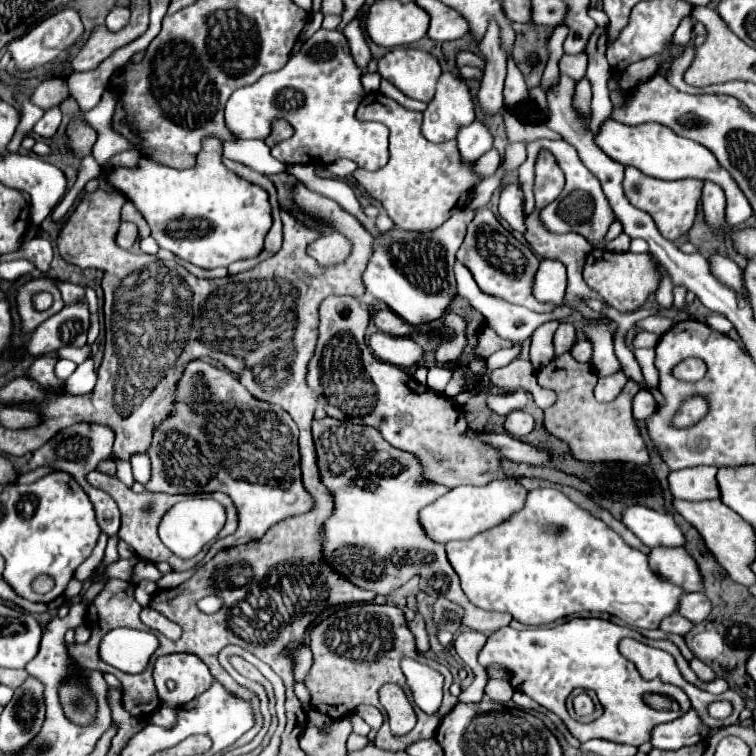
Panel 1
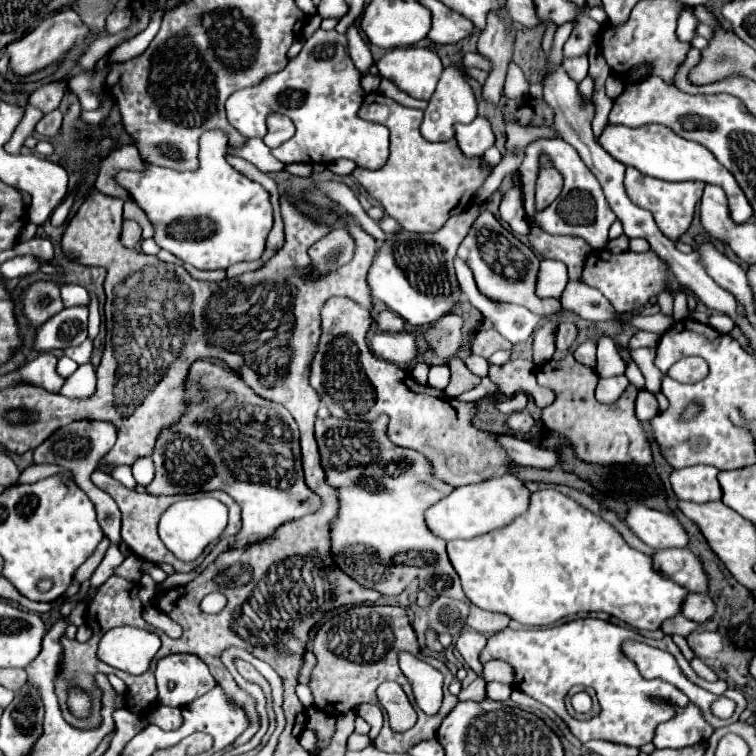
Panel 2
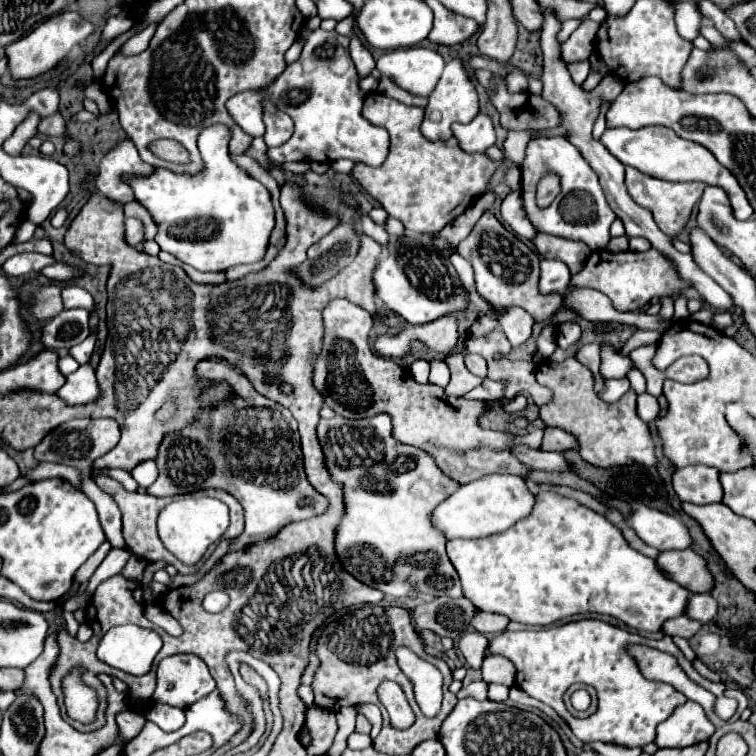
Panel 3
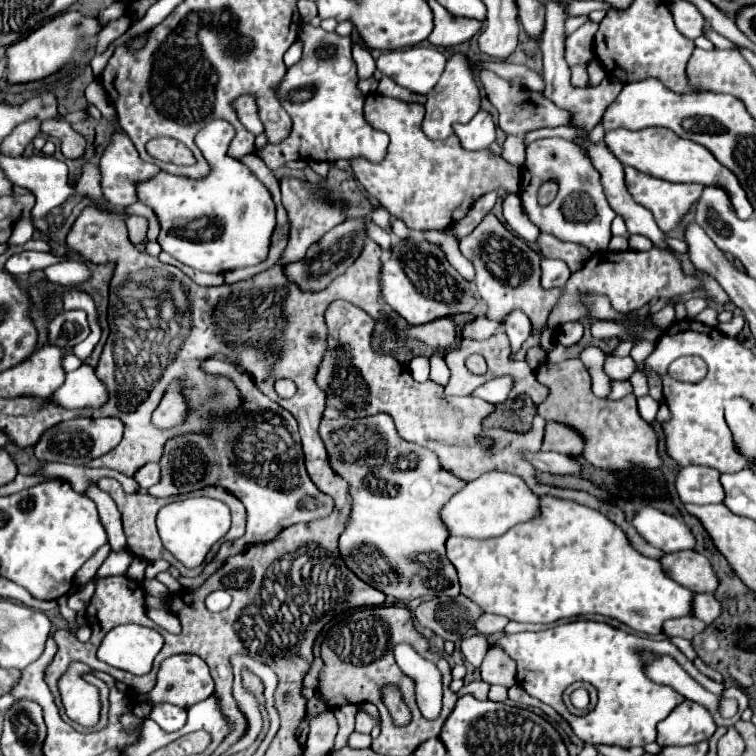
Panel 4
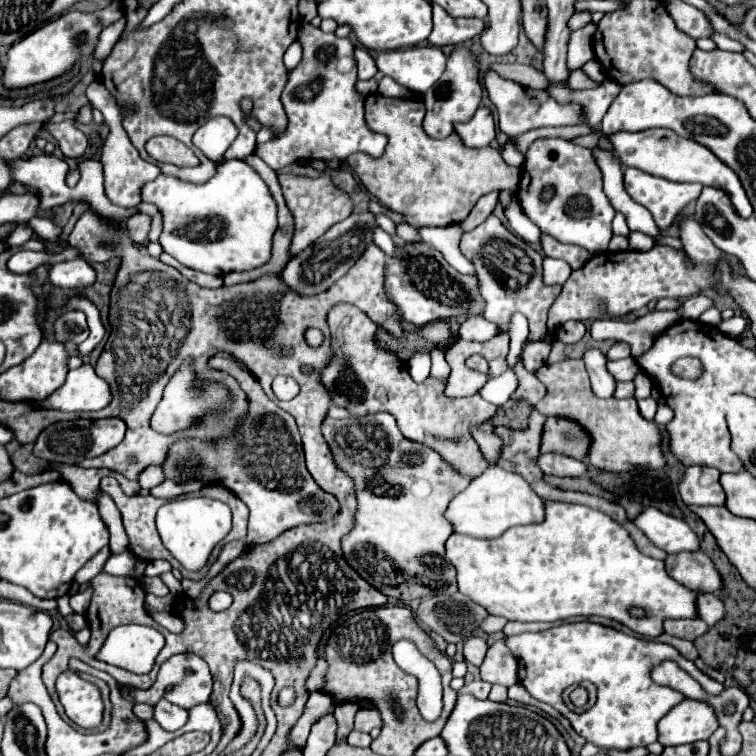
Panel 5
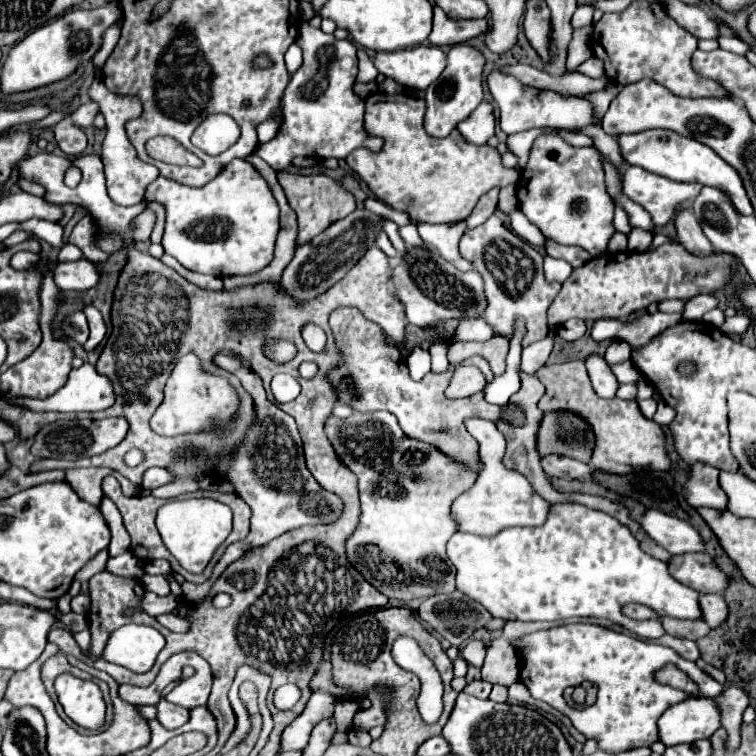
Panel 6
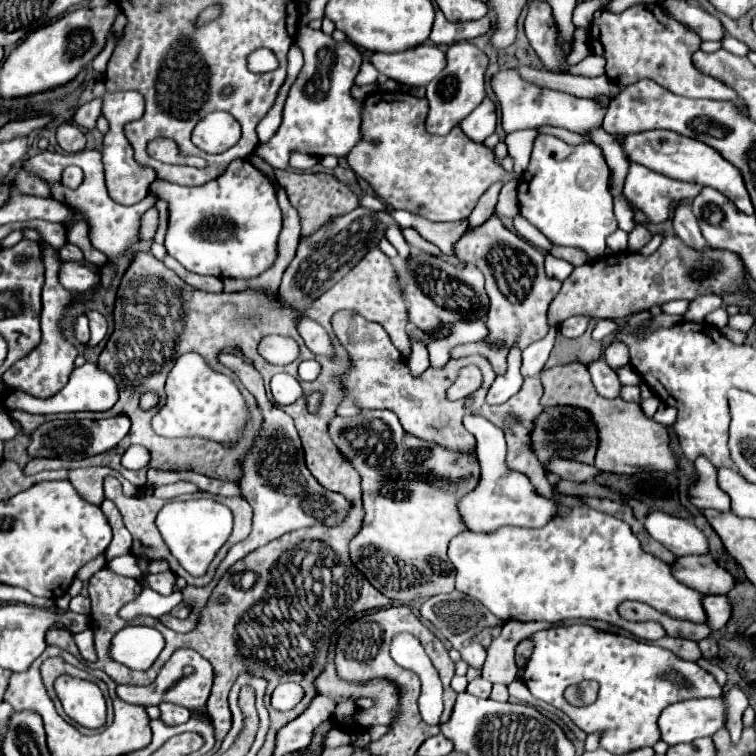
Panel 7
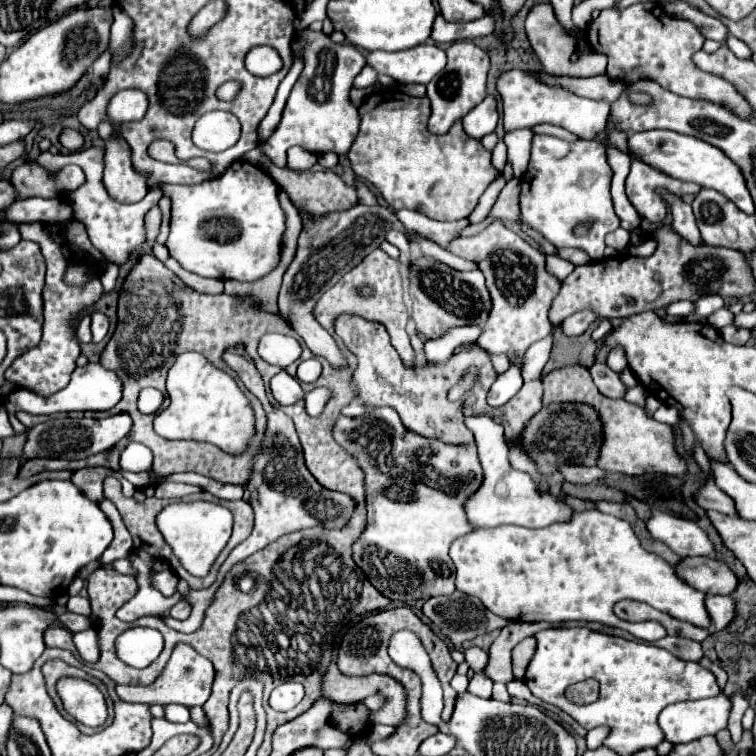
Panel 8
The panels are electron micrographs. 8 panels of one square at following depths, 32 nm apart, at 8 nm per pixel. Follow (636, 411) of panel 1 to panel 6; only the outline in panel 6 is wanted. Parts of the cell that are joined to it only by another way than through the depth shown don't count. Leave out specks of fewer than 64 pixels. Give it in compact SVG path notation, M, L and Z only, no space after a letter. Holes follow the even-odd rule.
M653 397L645 400L638 400L638 405L646 418L653 419L658 406L658 402Z

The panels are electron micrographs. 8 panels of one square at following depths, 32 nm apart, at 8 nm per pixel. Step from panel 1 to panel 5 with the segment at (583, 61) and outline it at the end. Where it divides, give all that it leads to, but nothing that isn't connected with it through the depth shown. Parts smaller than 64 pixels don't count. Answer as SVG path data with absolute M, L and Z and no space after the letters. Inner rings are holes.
M576 68L576 70L570 72L568 86L570 86L572 90L582 90L582 88L594 88L594 86L598 86L598 84L594 84L594 82L584 74L582 68Z

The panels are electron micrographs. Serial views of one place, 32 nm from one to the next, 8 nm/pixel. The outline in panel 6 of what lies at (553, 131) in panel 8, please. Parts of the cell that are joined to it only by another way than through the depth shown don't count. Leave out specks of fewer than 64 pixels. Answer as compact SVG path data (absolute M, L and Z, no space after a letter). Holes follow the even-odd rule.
M561 129L560 132L558 132L558 135L566 140L566 142L569 144L576 147L594 145L592 138L584 134L570 134L569 132Z

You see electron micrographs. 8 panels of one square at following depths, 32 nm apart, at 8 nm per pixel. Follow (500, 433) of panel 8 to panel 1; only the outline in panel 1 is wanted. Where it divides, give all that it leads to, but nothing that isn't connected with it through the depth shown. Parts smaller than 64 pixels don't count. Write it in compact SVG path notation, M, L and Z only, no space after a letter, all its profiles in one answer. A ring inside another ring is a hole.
M514 478L496 480L488 486L456 486L444 496L440 496L436 502L424 506L420 510L418 520L430 540L446 544L450 540L472 538L476 532L484 532L484 528L500 524L500 520L512 516L510 512L520 510L520 504L524 504L524 496L526 488L522 488Z

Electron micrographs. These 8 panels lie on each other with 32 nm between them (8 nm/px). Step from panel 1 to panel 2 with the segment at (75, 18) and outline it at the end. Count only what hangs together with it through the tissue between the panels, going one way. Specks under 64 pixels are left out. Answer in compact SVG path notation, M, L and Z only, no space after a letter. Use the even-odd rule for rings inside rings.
M64 8L56 14L52 14L50 18L46 18L40 26L36 26L30 34L26 34L24 38L12 42L6 46L8 54L10 54L10 64L12 70L20 76L32 74L48 64L52 64L54 60L58 60L62 54L66 54L78 40L84 40L84 36L88 34L88 28L84 26L84 22L80 20L80 16L72 10L72 8Z

